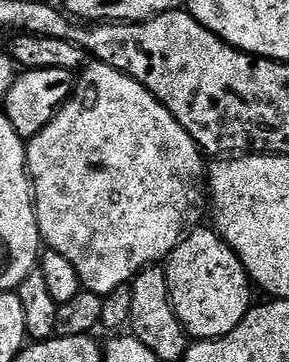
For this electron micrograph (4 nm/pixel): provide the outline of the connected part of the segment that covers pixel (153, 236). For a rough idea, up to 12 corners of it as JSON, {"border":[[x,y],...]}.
{"border":[[96,60],[25,160],[37,227],[102,296],[207,214],[172,112]]}

